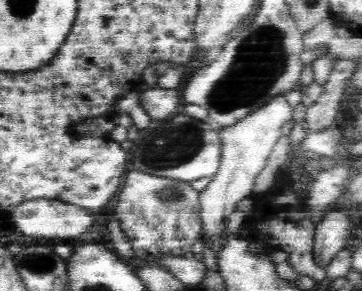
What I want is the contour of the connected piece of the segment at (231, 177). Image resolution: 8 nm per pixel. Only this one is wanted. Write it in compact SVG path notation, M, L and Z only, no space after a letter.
M279 95L234 125L222 126L219 129L219 135L222 135L219 168L206 188L199 193L201 238L205 243L210 243L215 252L222 249L220 243L229 237L225 229L228 217L238 205L238 201L246 199L252 193L256 177L264 169L276 141L282 136L282 125L293 119L293 113L294 108L288 104L284 95Z

